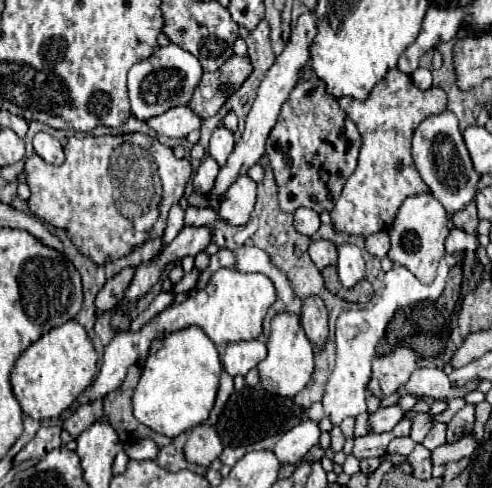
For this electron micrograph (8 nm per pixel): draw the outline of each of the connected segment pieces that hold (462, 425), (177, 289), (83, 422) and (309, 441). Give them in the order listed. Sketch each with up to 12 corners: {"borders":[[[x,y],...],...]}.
{"borders":[[[465,404],[447,424],[453,444],[473,432],[475,404]],[[193,268],[183,276],[179,284],[173,286],[175,294],[191,292],[197,288],[199,270]],[[103,398],[81,404],[63,422],[77,438],[103,414]],[[313,420],[289,430],[273,452],[281,464],[299,464],[319,442]]]}

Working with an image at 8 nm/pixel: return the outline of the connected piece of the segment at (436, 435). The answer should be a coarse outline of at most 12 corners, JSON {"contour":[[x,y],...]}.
{"contour":[[435,424],[421,444],[427,450],[445,444],[445,424]]}

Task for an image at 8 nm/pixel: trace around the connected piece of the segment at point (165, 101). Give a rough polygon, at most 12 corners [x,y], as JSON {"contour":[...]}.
{"contour":[[177,44],[127,76],[131,114],[189,104],[201,64]]}

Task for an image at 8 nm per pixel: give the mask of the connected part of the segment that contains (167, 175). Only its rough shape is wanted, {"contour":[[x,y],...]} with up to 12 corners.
{"contour":[[157,138],[33,154],[31,212],[103,264],[163,236],[191,164]]}

